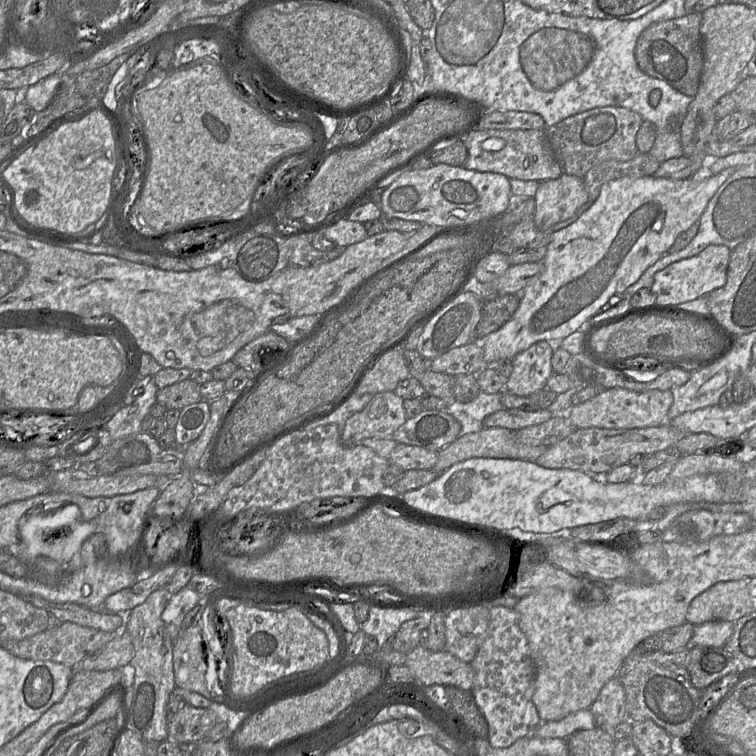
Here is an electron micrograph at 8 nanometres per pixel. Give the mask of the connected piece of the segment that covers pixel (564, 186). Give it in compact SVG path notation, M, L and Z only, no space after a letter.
M563 173L559 178L538 182L533 220L542 231L569 219L588 201L584 178Z

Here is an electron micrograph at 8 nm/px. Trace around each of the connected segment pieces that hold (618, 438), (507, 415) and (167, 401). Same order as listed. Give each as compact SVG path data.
M668 423L633 429L577 428L563 440L547 447L535 463L550 469L566 468L585 473L607 474L628 463L636 454L653 454L674 447L685 434Z
M501 409L488 415L484 421L484 428L506 428L516 431L529 426L544 423L553 417L548 409L525 411L521 409Z
M190 378L159 389L156 395L157 403L167 409L181 410L202 400L200 384Z

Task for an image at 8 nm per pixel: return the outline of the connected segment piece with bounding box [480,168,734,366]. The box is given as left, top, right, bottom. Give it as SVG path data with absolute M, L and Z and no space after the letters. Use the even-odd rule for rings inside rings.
M726 168L702 181L691 177L672 180L662 177L622 177L601 187L599 196L576 221L551 236L545 247L543 271L524 288L523 297L514 316L498 330L488 334L480 343L487 365L506 358L513 359L532 344L545 340L559 346L561 340L579 330L613 295L621 295L635 283L643 272L659 258L669 253L677 236L699 221L710 199L734 173Z

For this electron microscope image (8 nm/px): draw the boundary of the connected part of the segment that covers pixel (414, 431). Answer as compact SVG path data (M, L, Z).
M422 410L392 436L398 444L440 451L460 436L460 423L446 410Z

